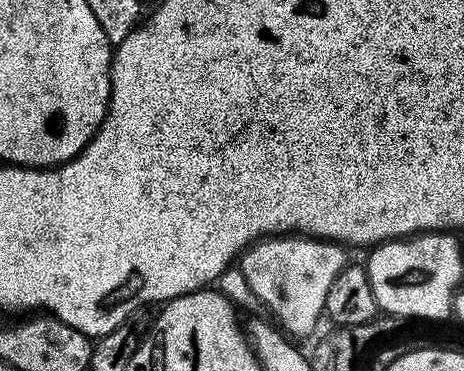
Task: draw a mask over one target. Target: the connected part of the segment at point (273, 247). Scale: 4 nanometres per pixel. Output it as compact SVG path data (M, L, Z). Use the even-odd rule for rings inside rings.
M286 234L261 238L239 255L238 267L247 284L260 301L261 307L278 323L279 329L289 336L308 334L324 314L326 292L330 284L349 265L349 251L339 242Z

